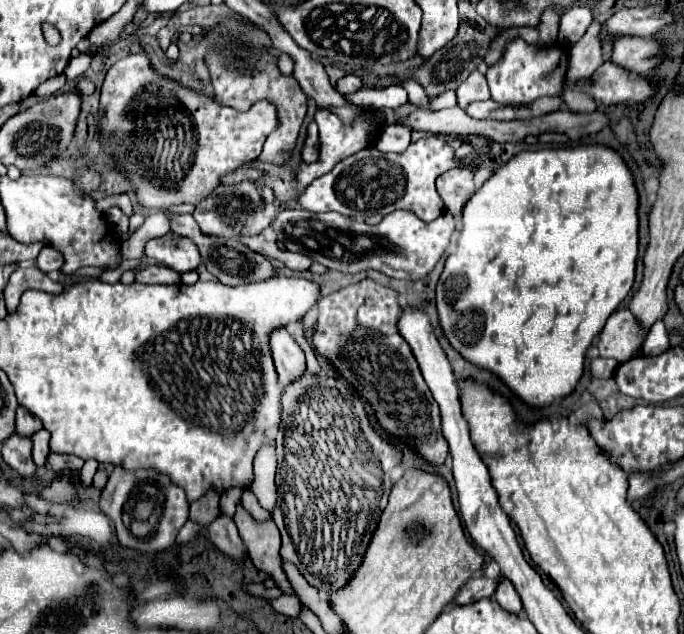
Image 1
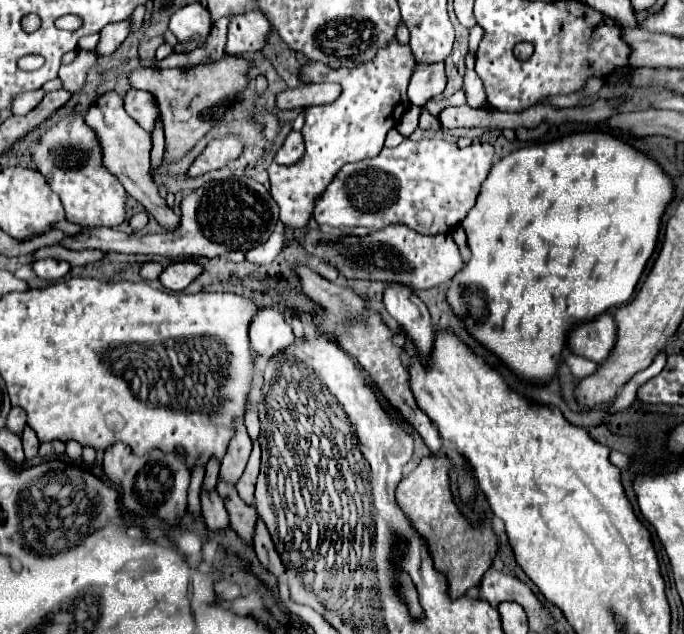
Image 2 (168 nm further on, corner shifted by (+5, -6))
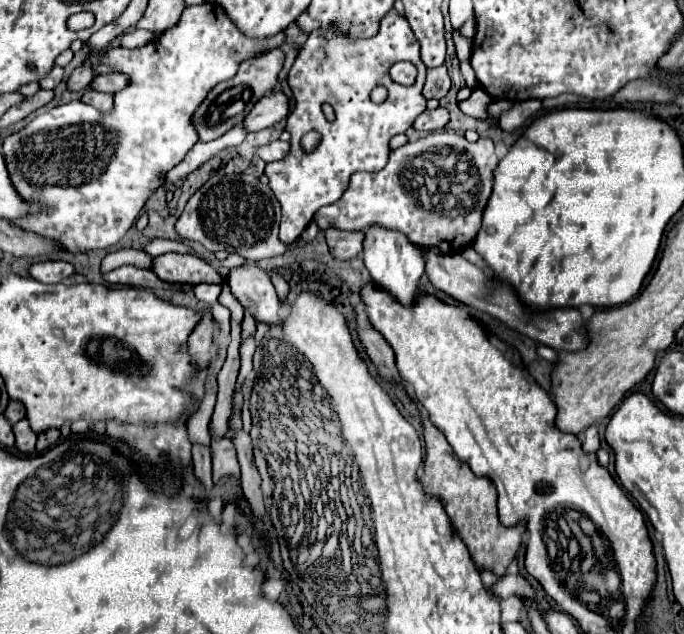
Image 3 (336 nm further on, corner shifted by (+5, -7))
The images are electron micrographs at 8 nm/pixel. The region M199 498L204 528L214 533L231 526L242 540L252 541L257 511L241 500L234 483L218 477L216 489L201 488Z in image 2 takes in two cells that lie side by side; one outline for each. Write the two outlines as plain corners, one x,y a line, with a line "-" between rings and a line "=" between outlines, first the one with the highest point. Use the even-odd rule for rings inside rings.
218,477
216,491
223,500
230,526
242,540
251,542
257,522
257,511
254,506
245,504
237,493
236,485
225,478
=
200,489
199,493
201,514
204,520
204,528
212,530
211,533
222,531
230,527
229,515
221,496
216,489

